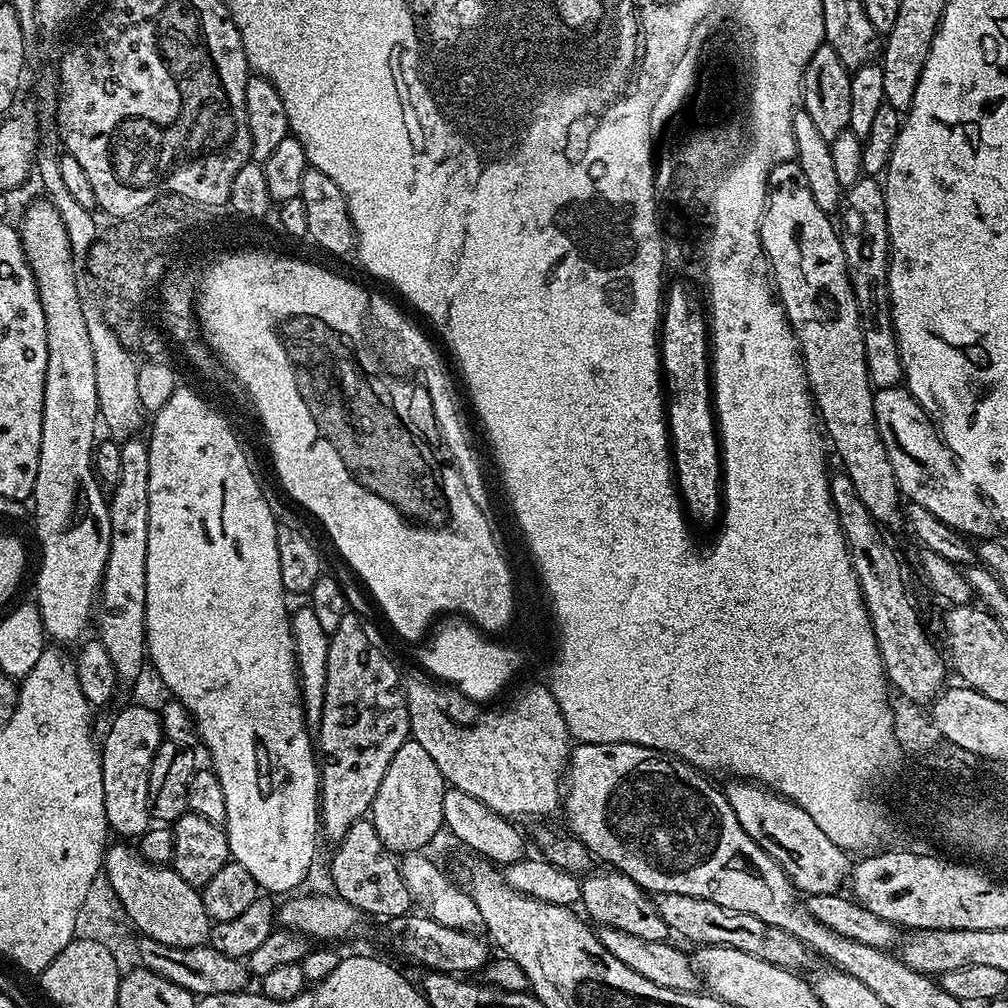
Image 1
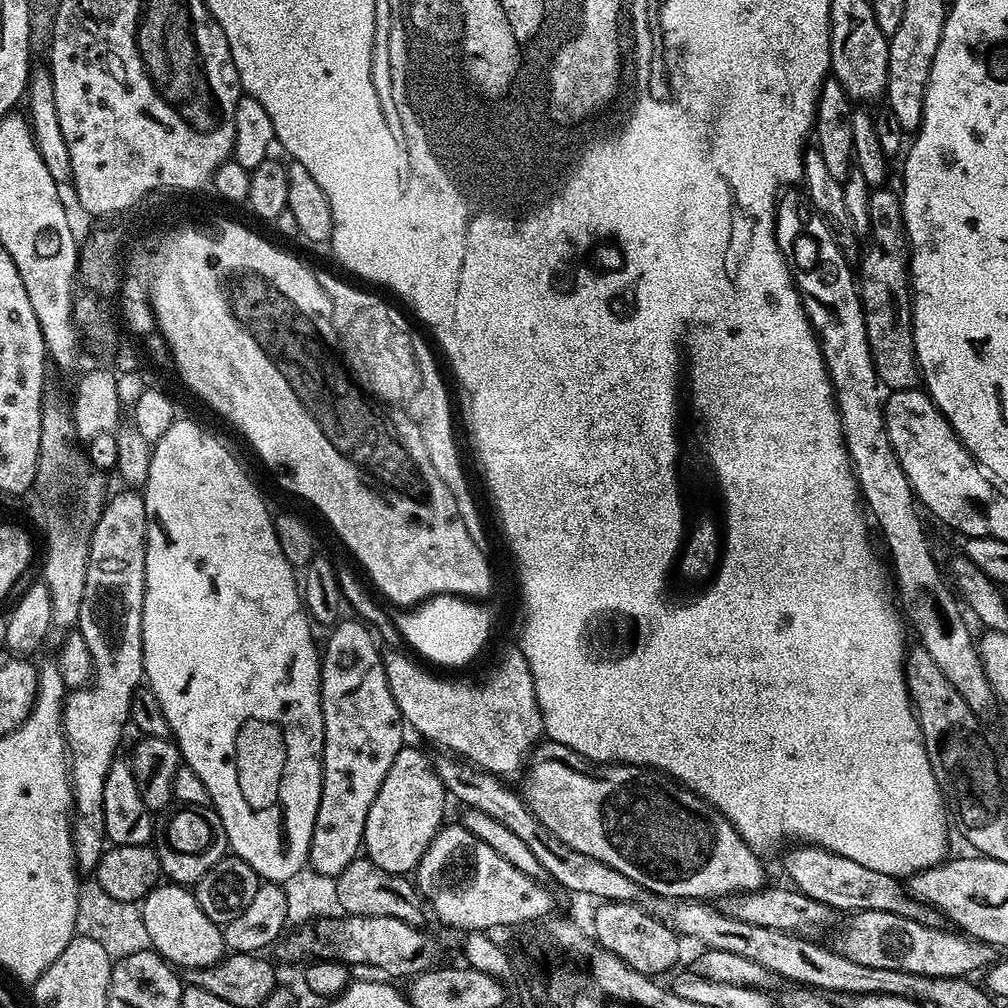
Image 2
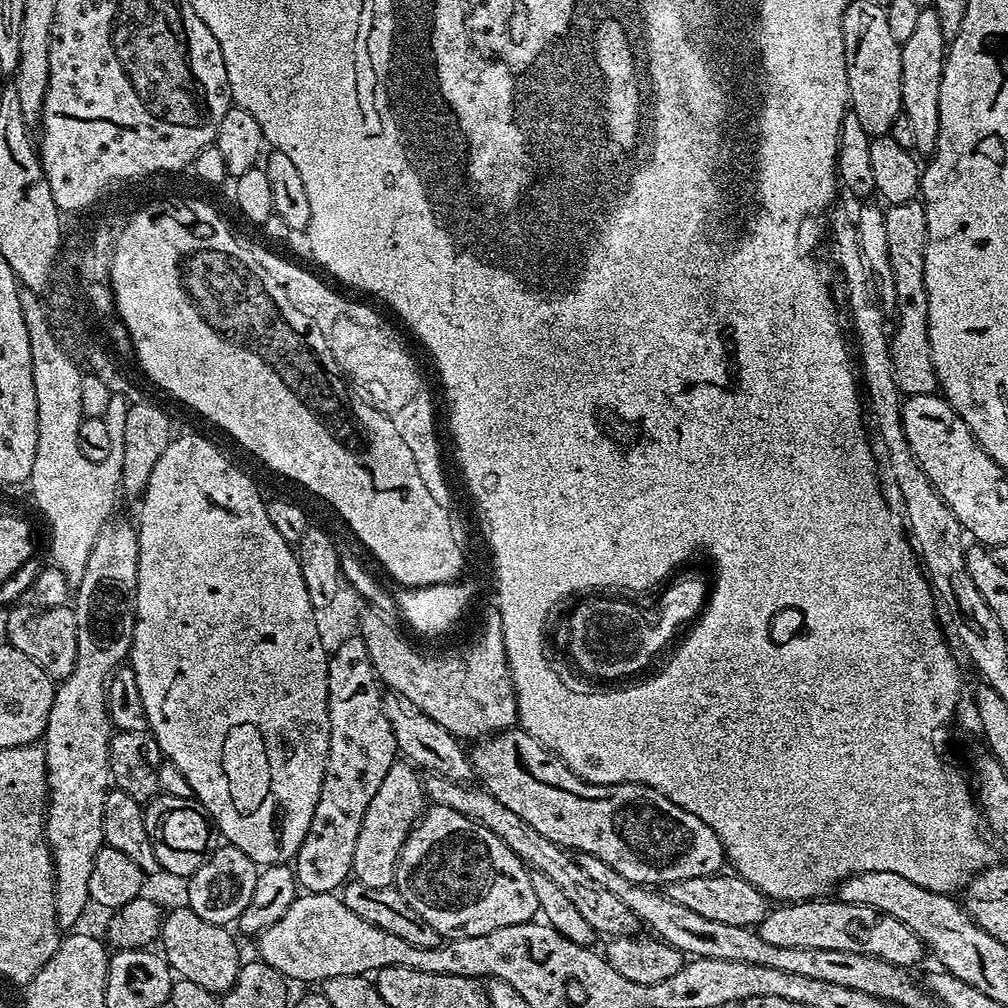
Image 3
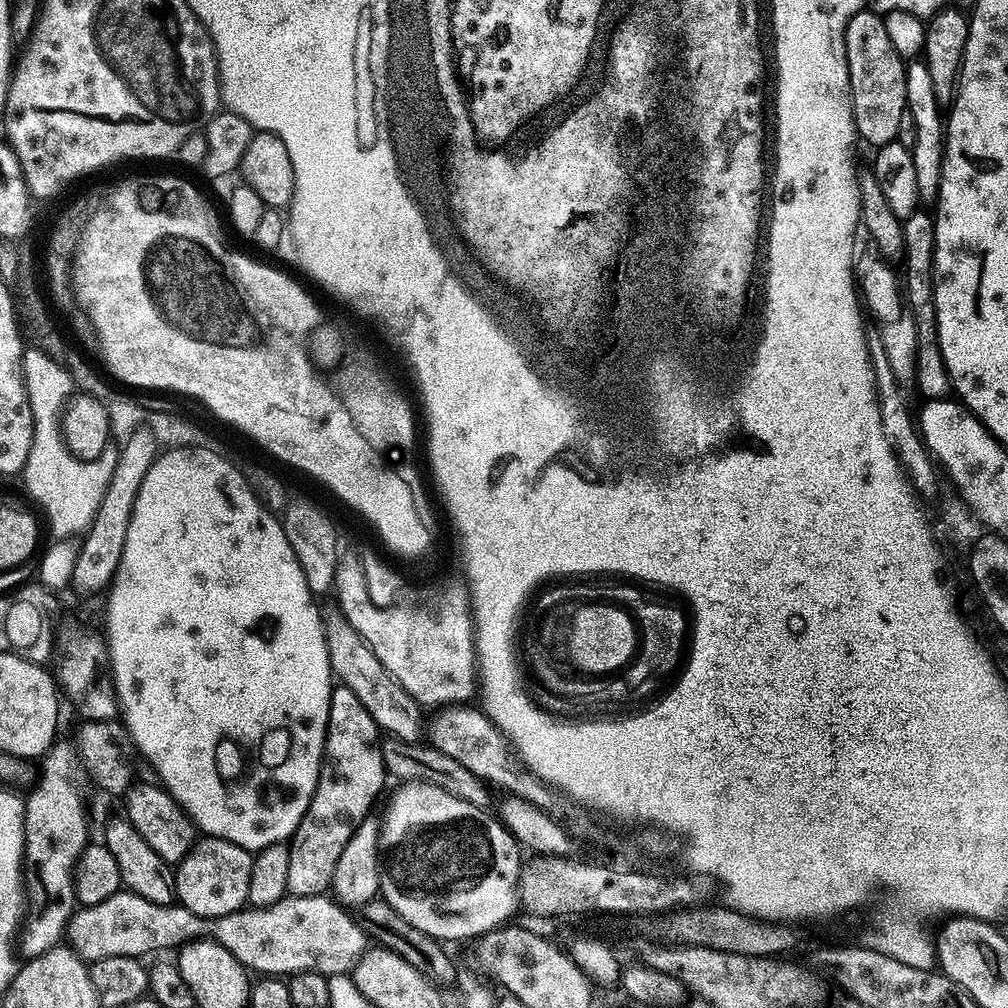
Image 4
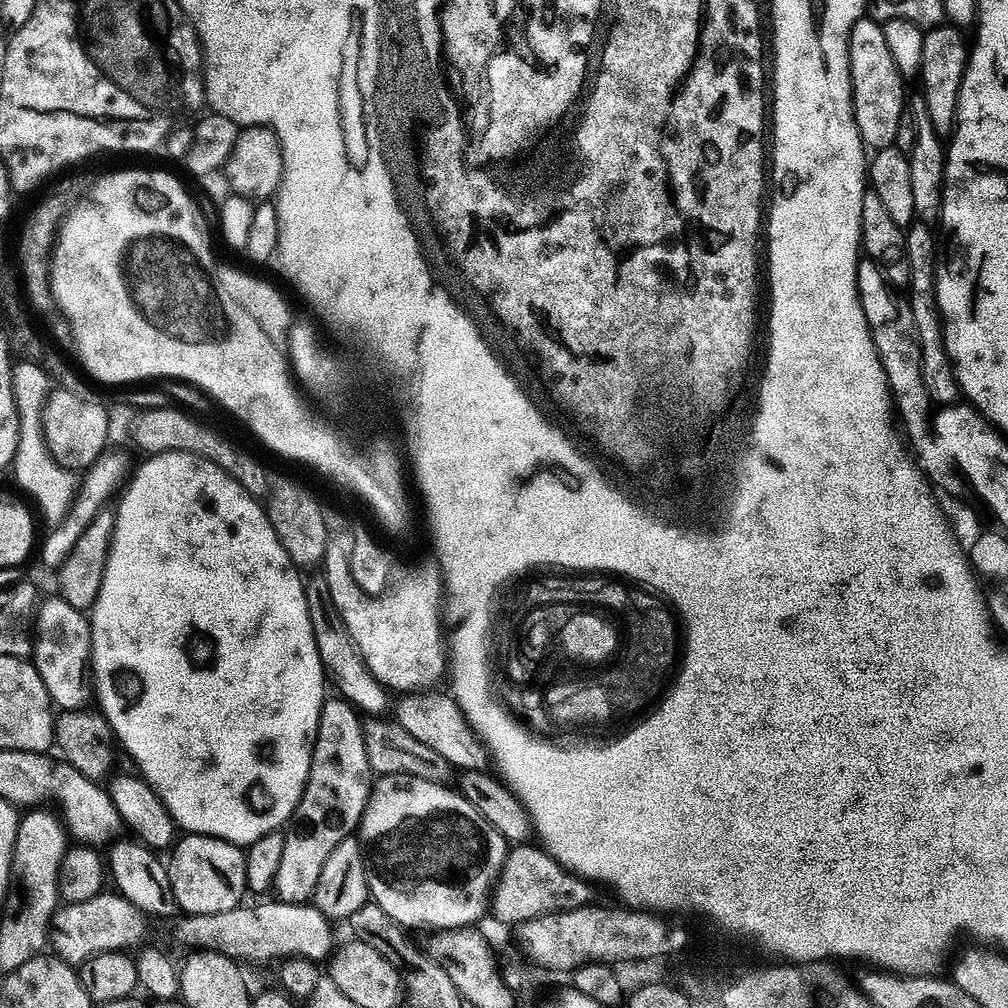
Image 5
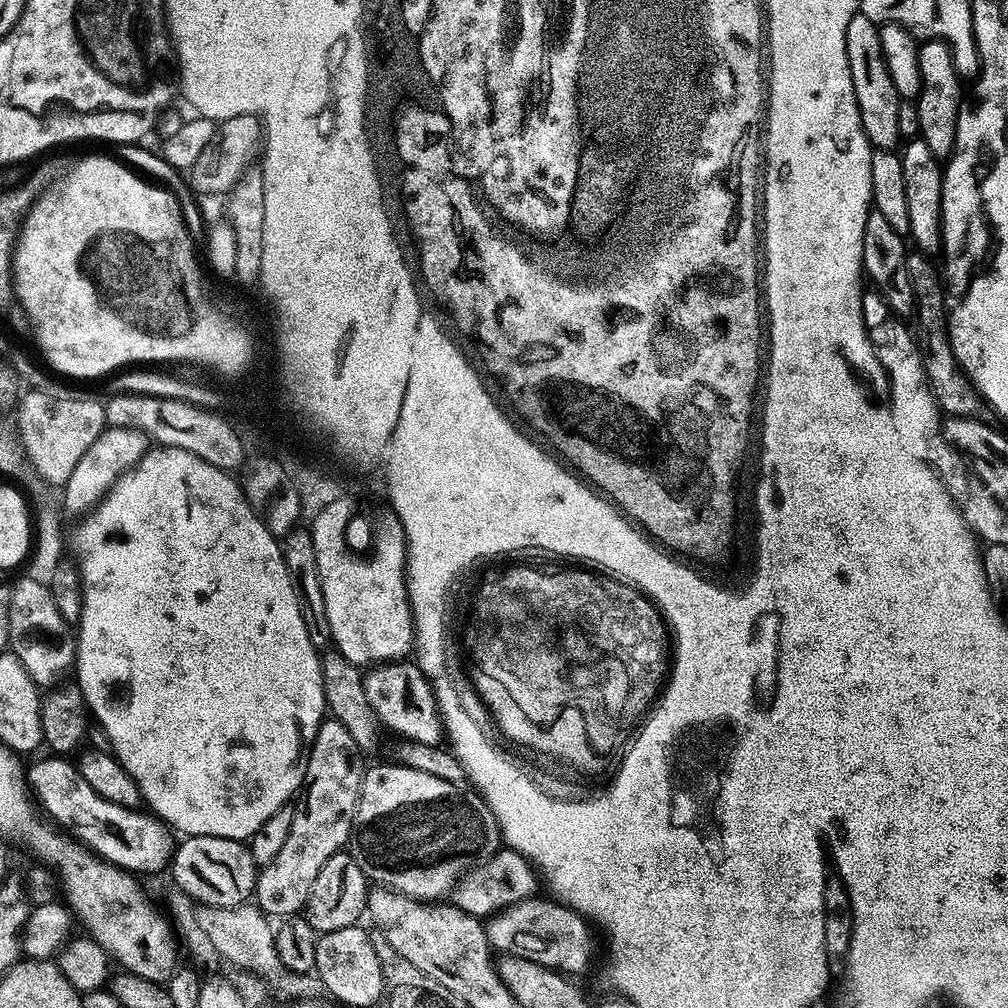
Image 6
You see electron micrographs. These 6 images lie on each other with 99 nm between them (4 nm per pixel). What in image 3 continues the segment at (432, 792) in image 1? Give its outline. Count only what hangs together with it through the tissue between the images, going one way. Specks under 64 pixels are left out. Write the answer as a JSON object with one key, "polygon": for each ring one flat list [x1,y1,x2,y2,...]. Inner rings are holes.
{"polygon":[[397,760,386,772,381,786,378,786,377,793,366,808,354,846,352,873,355,881,374,889,389,888,393,885,401,847,410,829,426,808,423,781,417,775,419,775,417,769,404,760]]}

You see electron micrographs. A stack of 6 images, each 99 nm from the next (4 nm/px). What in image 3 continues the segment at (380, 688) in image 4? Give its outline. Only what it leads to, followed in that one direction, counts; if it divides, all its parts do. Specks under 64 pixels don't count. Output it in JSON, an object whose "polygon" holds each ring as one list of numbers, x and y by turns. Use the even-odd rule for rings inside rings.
{"polygon":[[389,691,384,696,384,713,390,722,390,730,394,730,394,742,399,755,405,761,411,762,417,769,425,768,425,773,443,779,457,782,468,782,473,779,472,760,465,745,457,736,450,734,446,726,438,726,434,718,422,714,422,710,414,706,414,702,402,698,394,691]]}

